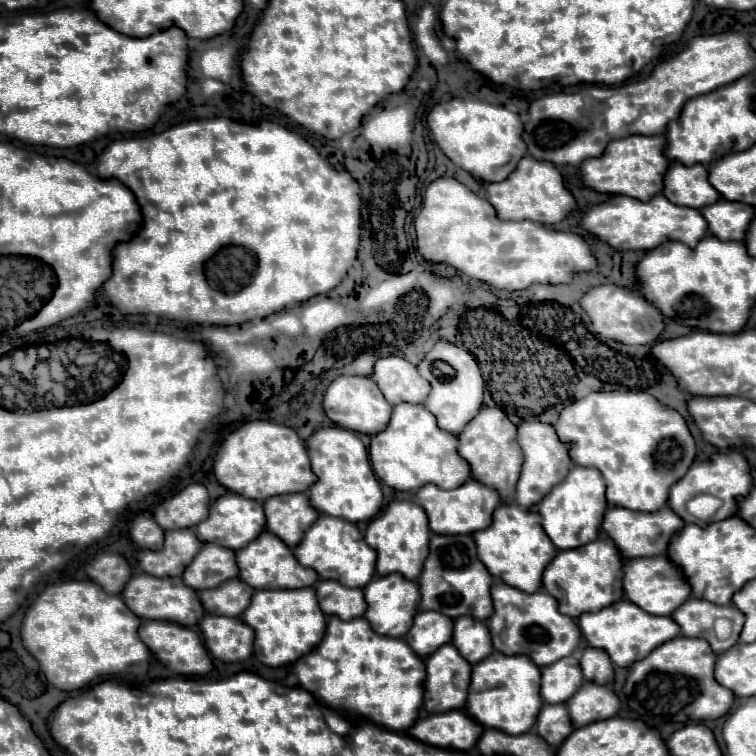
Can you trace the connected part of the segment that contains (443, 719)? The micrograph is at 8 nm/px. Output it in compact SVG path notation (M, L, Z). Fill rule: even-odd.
M457 709L425 717L417 721L407 733L435 747L471 751L483 733L483 725L469 717L463 709Z

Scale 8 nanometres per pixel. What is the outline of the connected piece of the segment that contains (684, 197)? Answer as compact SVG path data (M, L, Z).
M675 161L669 167L669 175L665 175L665 191L663 195L683 207L693 207L693 209L703 209L717 199L721 199L721 193L709 183L709 171L705 165L683 165Z

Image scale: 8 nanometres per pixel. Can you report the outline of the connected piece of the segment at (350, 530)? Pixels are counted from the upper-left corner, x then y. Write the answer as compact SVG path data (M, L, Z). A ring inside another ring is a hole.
M321 515L307 531L303 541L293 549L301 565L311 567L319 573L321 579L333 579L347 587L363 589L375 575L377 551L365 543L365 537L359 533L355 523L349 523L339 517Z

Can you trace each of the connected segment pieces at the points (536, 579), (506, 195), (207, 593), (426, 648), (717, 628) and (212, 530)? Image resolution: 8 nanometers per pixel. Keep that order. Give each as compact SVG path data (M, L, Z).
M503 503L493 513L493 523L487 529L473 533L479 559L485 563L489 573L525 593L535 593L541 589L541 579L545 567L557 555L557 547L545 535L541 527L541 515L531 509L521 509L515 503Z
M531 155L521 159L517 171L513 171L513 175L509 175L505 181L483 183L483 189L485 189L485 197L489 199L489 203L493 203L497 217L505 221L507 219L511 221L529 219L529 221L543 223L543 225L553 225L553 223L563 221L569 213L577 209L577 201L573 193L567 189L561 171L553 163L535 159Z
M239 577L225 581L221 587L205 589L199 593L199 599L207 613L239 617L251 603L255 589L243 583Z
M419 611L413 627L403 637L419 657L429 657L437 647L449 643L453 637L453 619L439 611Z
M697 597L687 599L671 617L681 625L681 635L709 641L717 655L739 641L745 623L745 615L735 605L715 605Z
M227 493L223 497L219 497L215 503L211 503L209 517L195 527L201 541L215 543L215 545L221 545L221 547L227 547L233 551L247 547L251 541L255 541L263 533L263 529L265 529L263 503L235 495L235 493Z

